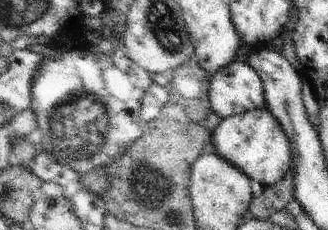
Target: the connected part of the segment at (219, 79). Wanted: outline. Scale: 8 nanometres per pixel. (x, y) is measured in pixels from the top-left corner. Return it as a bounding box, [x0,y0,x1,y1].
[208,57,266,120]

